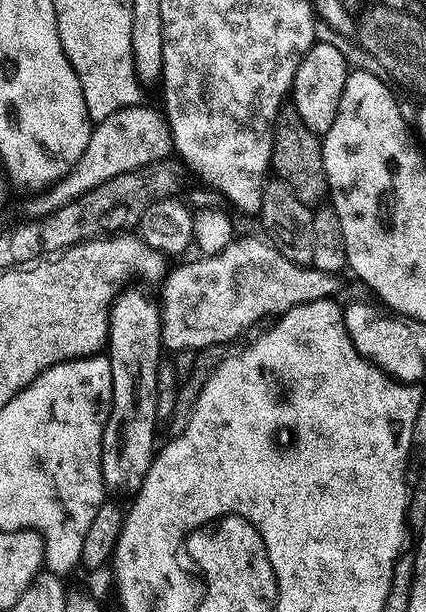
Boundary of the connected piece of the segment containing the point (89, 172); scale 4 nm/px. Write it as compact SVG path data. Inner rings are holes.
M143 103L120 108L119 111L94 124L91 139L88 140L87 148L80 156L79 162L64 179L30 200L30 214L35 217L51 214L87 191L93 190L100 183L114 178L115 175L166 160L173 150L173 132L158 108L155 110Z

